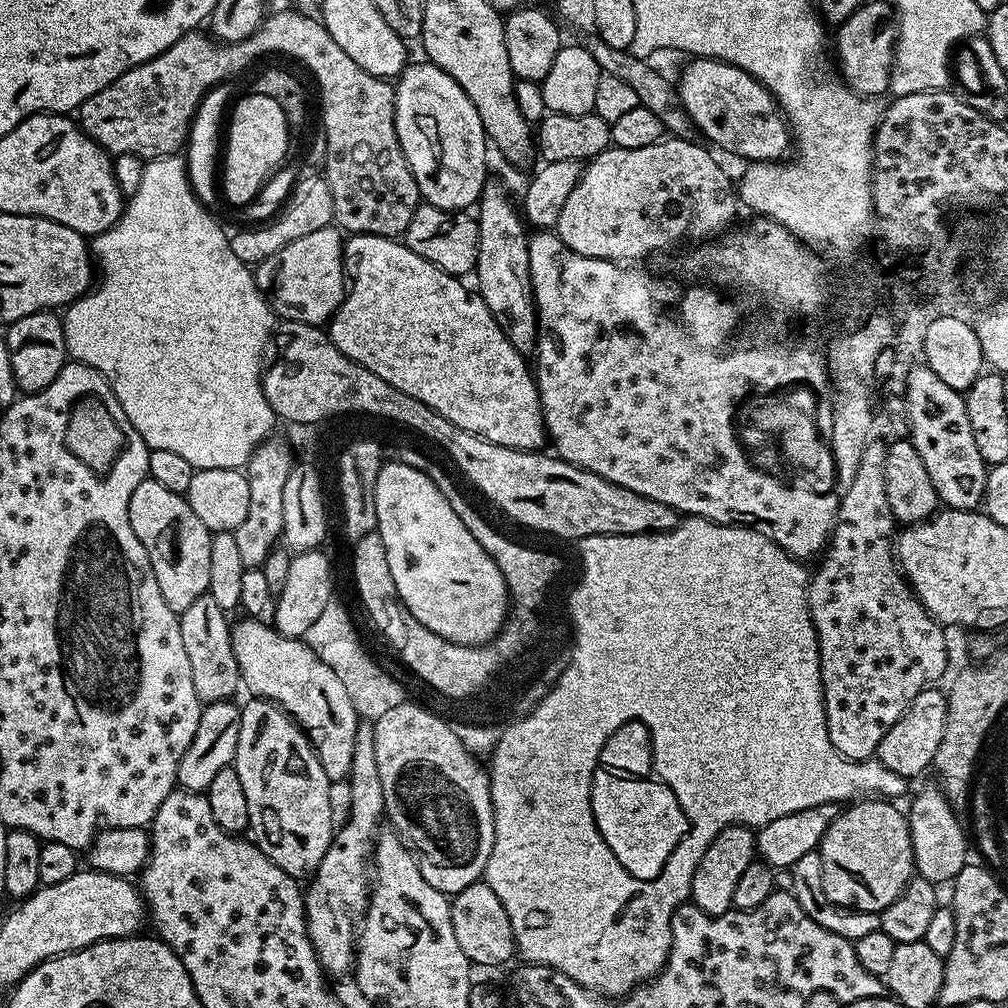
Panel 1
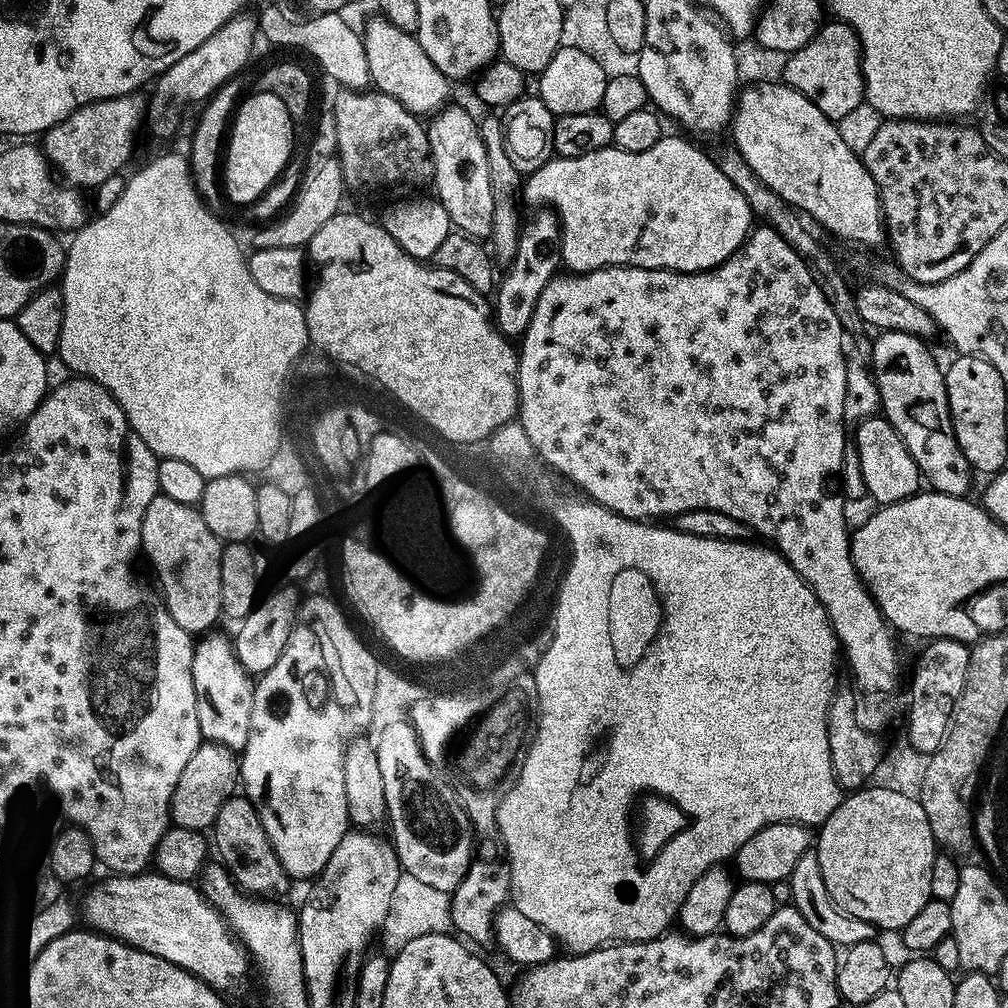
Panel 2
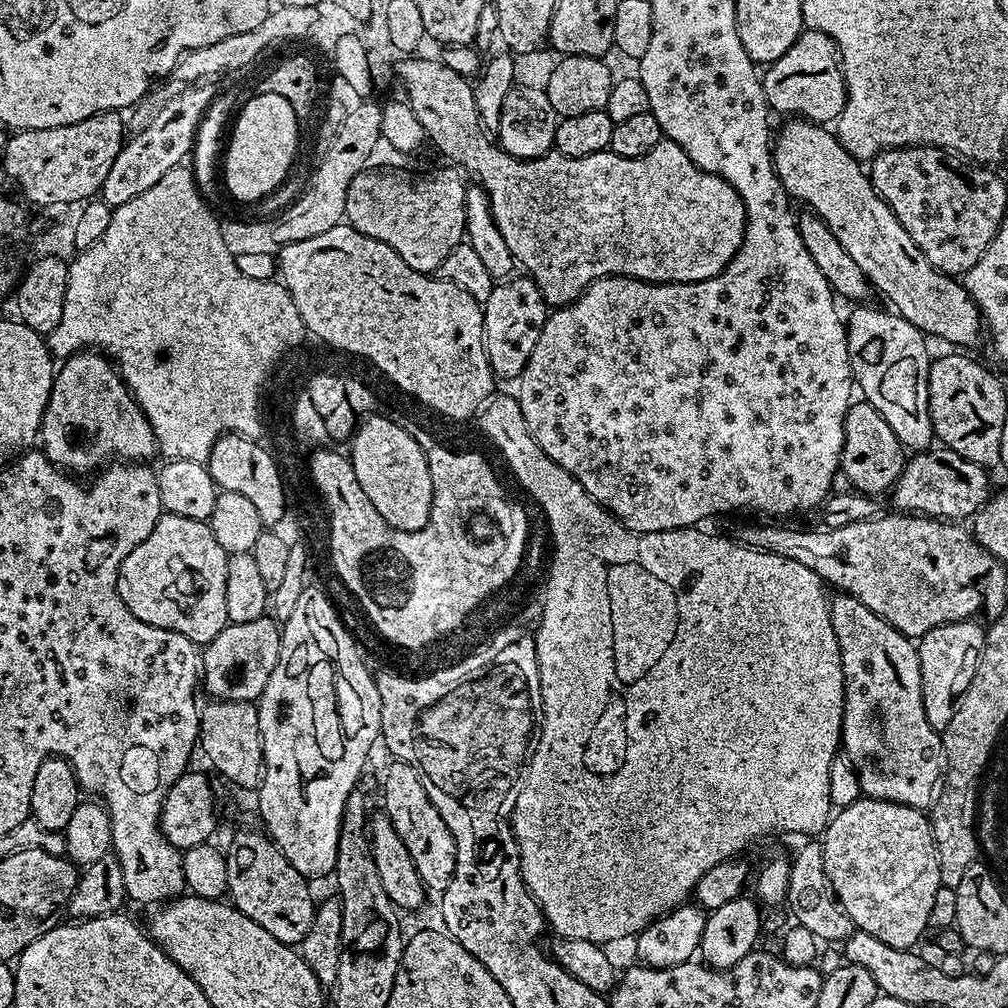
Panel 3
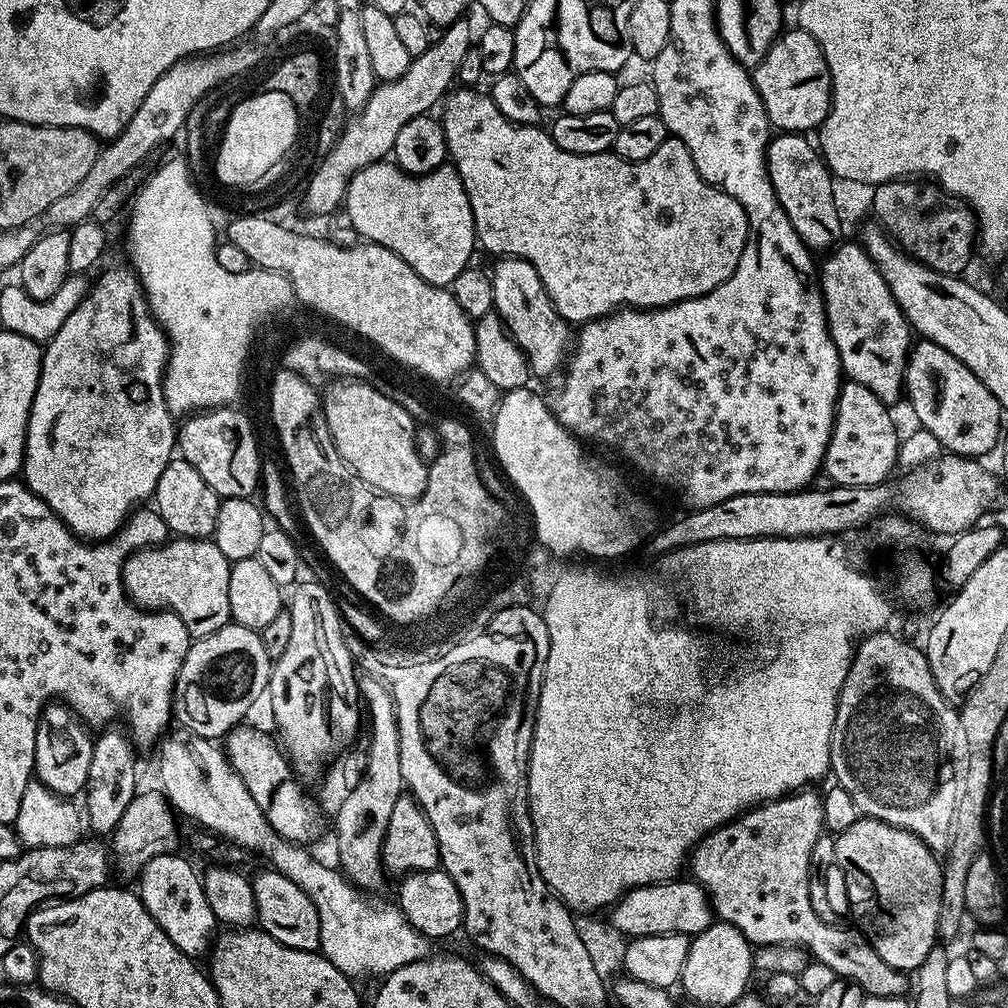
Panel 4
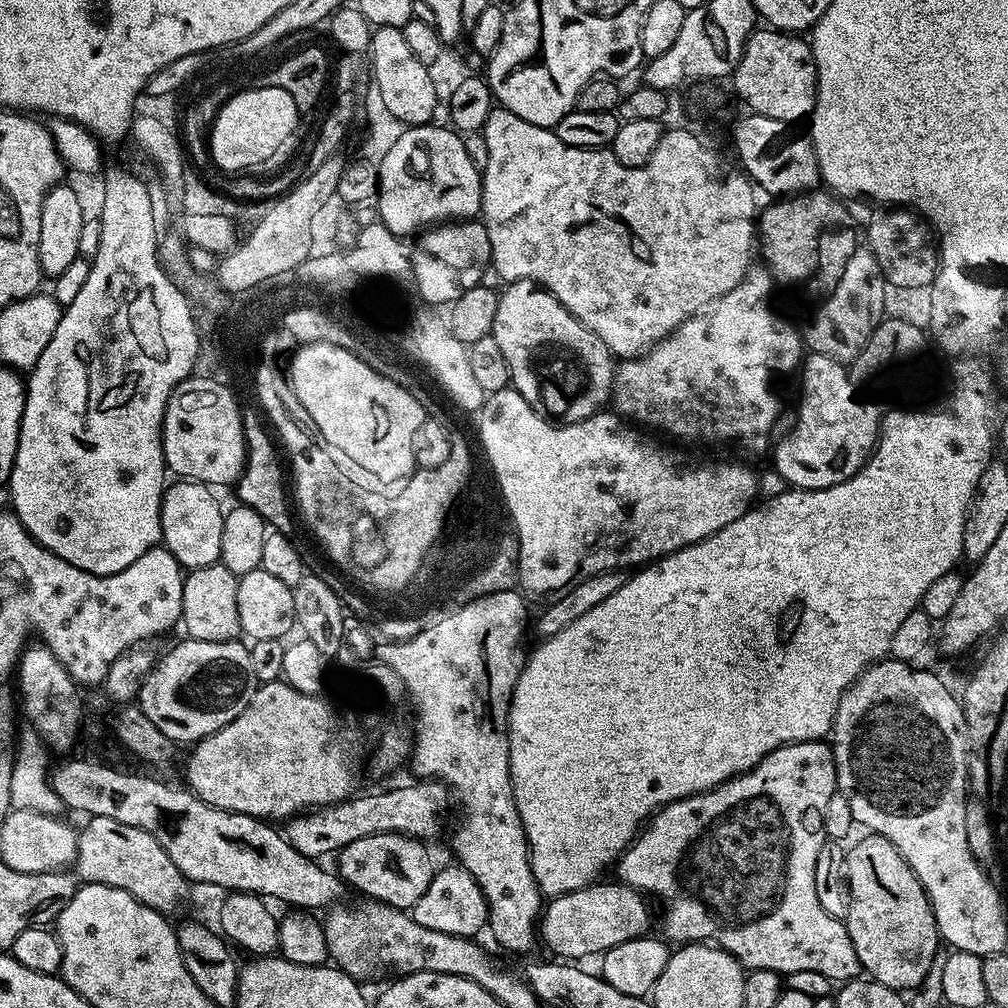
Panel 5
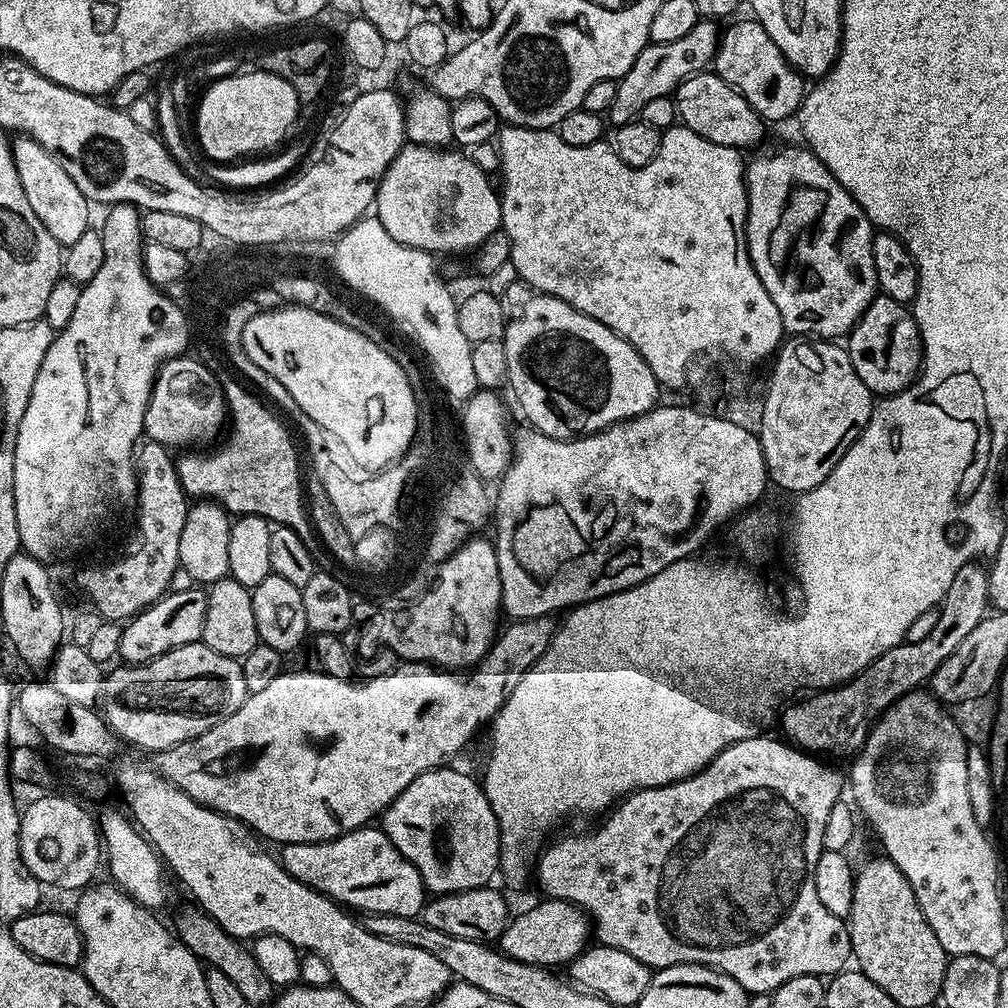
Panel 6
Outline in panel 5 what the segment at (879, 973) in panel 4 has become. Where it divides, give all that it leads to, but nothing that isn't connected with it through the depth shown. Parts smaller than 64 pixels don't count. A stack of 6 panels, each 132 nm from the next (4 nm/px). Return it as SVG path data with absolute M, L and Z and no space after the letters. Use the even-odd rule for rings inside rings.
M821 740L812 741L798 741L796 744L784 744L782 747L773 750L768 756L762 758L757 764L747 772L733 777L730 780L718 785L716 788L710 789L708 792L701 792L699 795L683 796L681 800L674 800L671 804L665 804L659 809L643 825L642 831L637 835L636 839L629 844L628 849L620 855L620 859L614 865L614 872L617 872L619 883L628 884L631 888L637 888L639 892L647 894L649 897L657 896L660 899L660 904L664 907L664 933L662 933L665 941L671 942L676 946L683 946L686 944L694 944L697 942L707 942L715 944L716 947L726 950L732 955L737 962L744 965L745 969L751 971L770 970L779 974L786 974L786 972L817 972L820 976L825 976L828 980L836 980L835 982L847 982L855 980L861 975L862 969L858 962L858 954L854 950L854 942L850 942L850 934L848 933L848 926L844 920L835 920L830 914L826 914L826 910L822 910L822 906L818 902L818 890L814 890L814 870L818 866L818 854L822 850L822 846L826 843L824 834L824 815L826 814L826 806L830 802L830 798L838 791L836 786L836 763L834 762L834 754L832 753L831 743Z

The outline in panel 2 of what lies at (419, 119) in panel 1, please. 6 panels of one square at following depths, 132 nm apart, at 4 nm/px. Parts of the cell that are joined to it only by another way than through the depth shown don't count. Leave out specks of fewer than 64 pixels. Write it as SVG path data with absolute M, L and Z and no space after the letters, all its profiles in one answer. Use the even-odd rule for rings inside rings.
M445 106L427 121L428 141L434 162L435 195L445 208L451 223L466 236L477 238L491 237L494 226L494 193L491 190L489 167L487 166L486 148L480 137L480 125L477 117L472 117L464 108Z

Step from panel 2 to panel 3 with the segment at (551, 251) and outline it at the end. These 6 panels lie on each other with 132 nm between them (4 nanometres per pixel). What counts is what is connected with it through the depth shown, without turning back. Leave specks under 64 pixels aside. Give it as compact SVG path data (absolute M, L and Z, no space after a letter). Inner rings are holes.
M516 274L511 278L493 283L490 298L482 301L482 311L484 314L484 347L488 350L490 366L501 381L515 381L526 370L526 364L530 362L530 356L534 354L534 346L538 346L538 338L542 334L545 322L548 321L550 305L544 301L542 290L535 280L524 274Z

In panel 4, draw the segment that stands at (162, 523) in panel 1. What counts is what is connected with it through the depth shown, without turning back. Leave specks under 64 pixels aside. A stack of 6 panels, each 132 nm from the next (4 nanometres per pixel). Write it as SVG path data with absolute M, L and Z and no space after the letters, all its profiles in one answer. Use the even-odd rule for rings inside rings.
M172 538L155 546L144 546L124 561L122 579L128 599L141 610L167 610L173 612L188 627L193 637L214 634L232 620L230 610L230 570L232 564L208 538Z

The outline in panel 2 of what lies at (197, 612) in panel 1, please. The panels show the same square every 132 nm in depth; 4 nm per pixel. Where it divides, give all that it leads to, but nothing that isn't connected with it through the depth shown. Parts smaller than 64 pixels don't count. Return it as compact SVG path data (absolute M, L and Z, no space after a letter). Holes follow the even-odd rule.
M212 630L201 635L194 644L192 673L194 674L194 690L200 715L198 726L201 737L209 744L221 744L237 754L243 753L246 742L250 738L250 714L254 710L256 686L253 677L242 666L242 662L238 662L233 641L229 637L227 640L220 630Z

